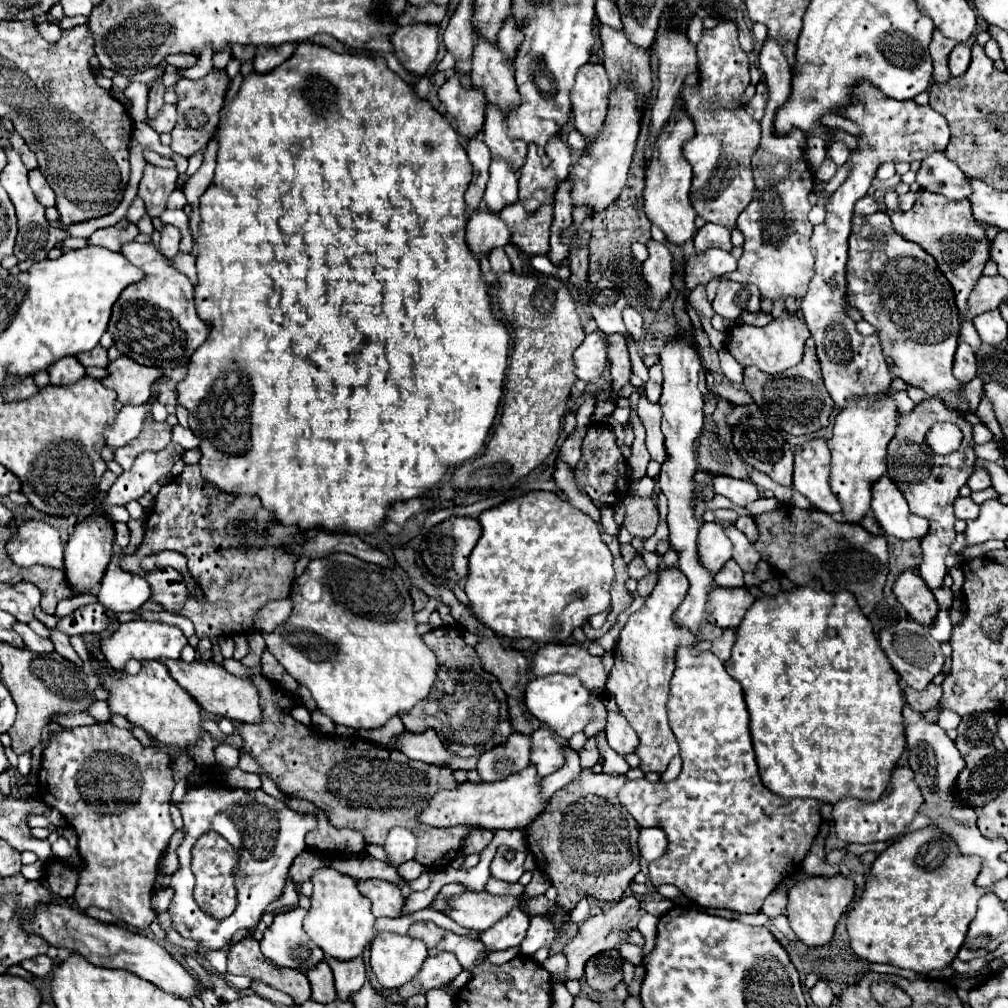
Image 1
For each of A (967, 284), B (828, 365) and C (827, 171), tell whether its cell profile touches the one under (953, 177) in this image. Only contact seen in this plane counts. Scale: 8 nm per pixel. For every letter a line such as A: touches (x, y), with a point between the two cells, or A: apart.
A: touches (943, 195)
B: touches (931, 152)
C: apart

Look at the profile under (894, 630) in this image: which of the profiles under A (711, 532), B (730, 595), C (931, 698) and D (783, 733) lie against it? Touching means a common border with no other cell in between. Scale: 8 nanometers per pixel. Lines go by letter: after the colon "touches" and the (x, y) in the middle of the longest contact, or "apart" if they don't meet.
A: apart
B: apart
C: touches (917, 689)
D: touches (889, 661)

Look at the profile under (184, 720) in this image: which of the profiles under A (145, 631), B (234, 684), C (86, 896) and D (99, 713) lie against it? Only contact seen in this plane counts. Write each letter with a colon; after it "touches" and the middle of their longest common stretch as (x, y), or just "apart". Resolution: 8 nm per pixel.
A: touches (152, 660)
B: touches (182, 687)
C: touches (162, 746)
D: touches (109, 707)

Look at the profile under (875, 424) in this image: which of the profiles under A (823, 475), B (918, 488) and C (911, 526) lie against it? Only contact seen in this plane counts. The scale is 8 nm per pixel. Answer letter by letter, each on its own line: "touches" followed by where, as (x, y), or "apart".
A: touches (829, 478)
B: touches (889, 443)
C: touches (870, 491)

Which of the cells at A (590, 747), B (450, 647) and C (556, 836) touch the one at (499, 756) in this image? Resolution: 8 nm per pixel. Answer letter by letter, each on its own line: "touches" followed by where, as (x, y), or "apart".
A: apart
B: touches (496, 746)
C: apart

